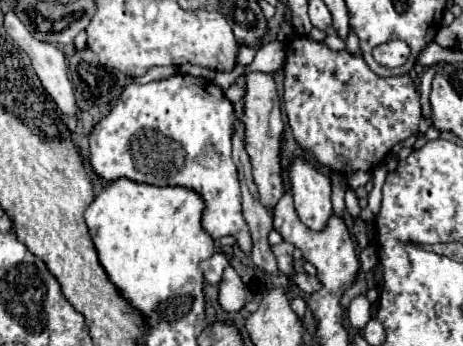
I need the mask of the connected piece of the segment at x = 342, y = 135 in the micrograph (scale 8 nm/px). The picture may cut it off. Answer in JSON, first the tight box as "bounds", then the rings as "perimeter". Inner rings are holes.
{"bounds":[284,35,420,175],"perimeter":[[[306,35],[288,41],[286,65],[284,65],[284,107],[296,141],[310,151],[318,163],[350,175],[352,171],[372,171],[394,145],[408,139],[418,131],[420,123],[420,95],[414,81],[408,75],[382,79],[370,71],[362,55],[350,55],[348,51],[330,51],[324,43],[316,43]]]}

